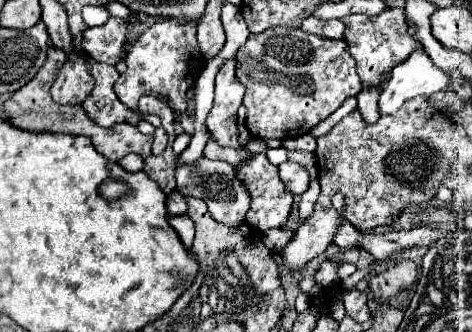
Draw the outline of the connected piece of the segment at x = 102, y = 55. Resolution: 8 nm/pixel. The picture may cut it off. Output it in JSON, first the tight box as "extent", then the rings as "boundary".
{"extent":[83,18,127,66],"boundary":[[[109,18],[97,28],[83,30],[83,50],[99,62],[117,66],[121,60],[123,42],[127,36],[127,22],[123,18]]]}

